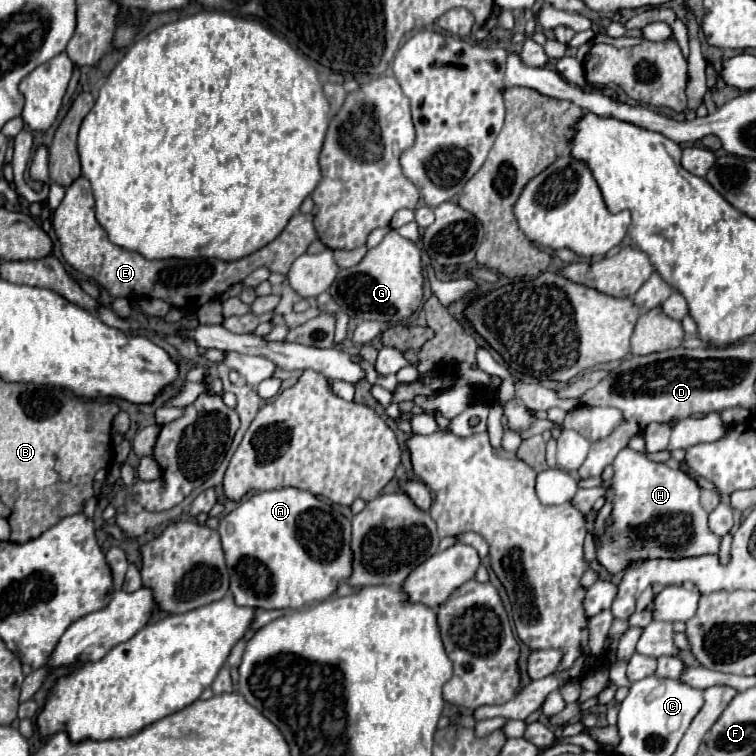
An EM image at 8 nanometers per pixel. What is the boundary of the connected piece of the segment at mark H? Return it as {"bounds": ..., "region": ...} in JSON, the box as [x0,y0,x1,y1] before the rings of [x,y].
{"bounds":[596,448,720,574],"region":[[[624,448],[618,452],[608,500],[614,504],[612,532],[602,532],[604,546],[596,548],[598,562],[612,574],[626,564],[646,558],[680,558],[714,554],[720,536],[708,526],[708,512],[700,504],[700,486],[682,470],[652,462],[648,456]]]}

